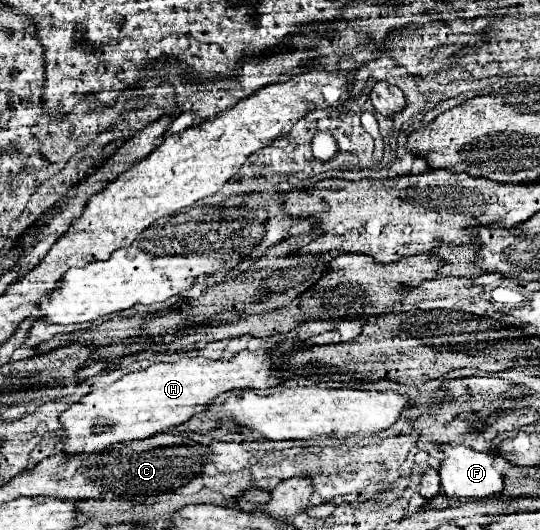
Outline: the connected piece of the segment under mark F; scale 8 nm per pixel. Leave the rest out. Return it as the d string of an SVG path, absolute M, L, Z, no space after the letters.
M436 443L436 449L444 455L440 461L440 485L448 497L464 497L464 499L478 499L478 497L496 497L502 493L502 472L510 464L501 456L490 453L478 453L466 445L452 445L452 443Z

